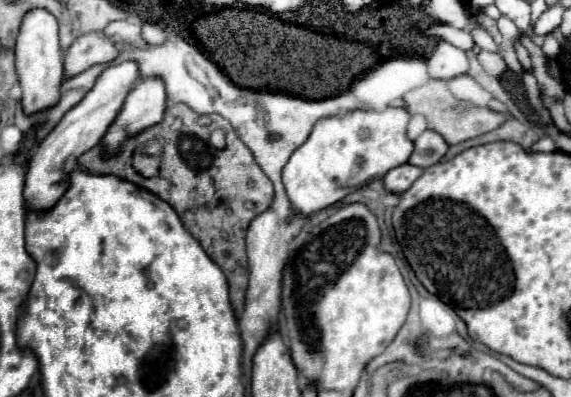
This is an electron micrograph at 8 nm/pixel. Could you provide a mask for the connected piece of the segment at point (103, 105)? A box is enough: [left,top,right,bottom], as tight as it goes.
[23,61,139,211]

